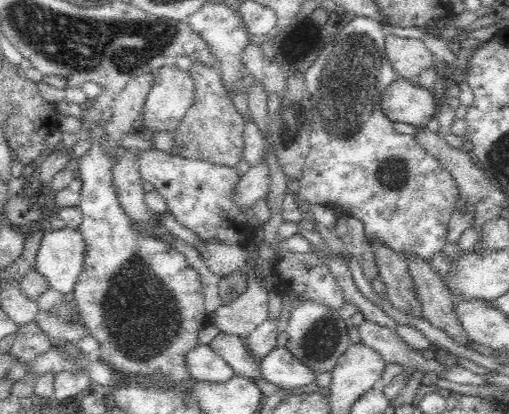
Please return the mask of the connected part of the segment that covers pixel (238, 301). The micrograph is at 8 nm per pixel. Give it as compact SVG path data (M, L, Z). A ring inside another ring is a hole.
M255 272L251 273L247 290L215 311L207 311L207 323L213 324L219 332L246 337L268 318L269 292L272 290L256 277Z

